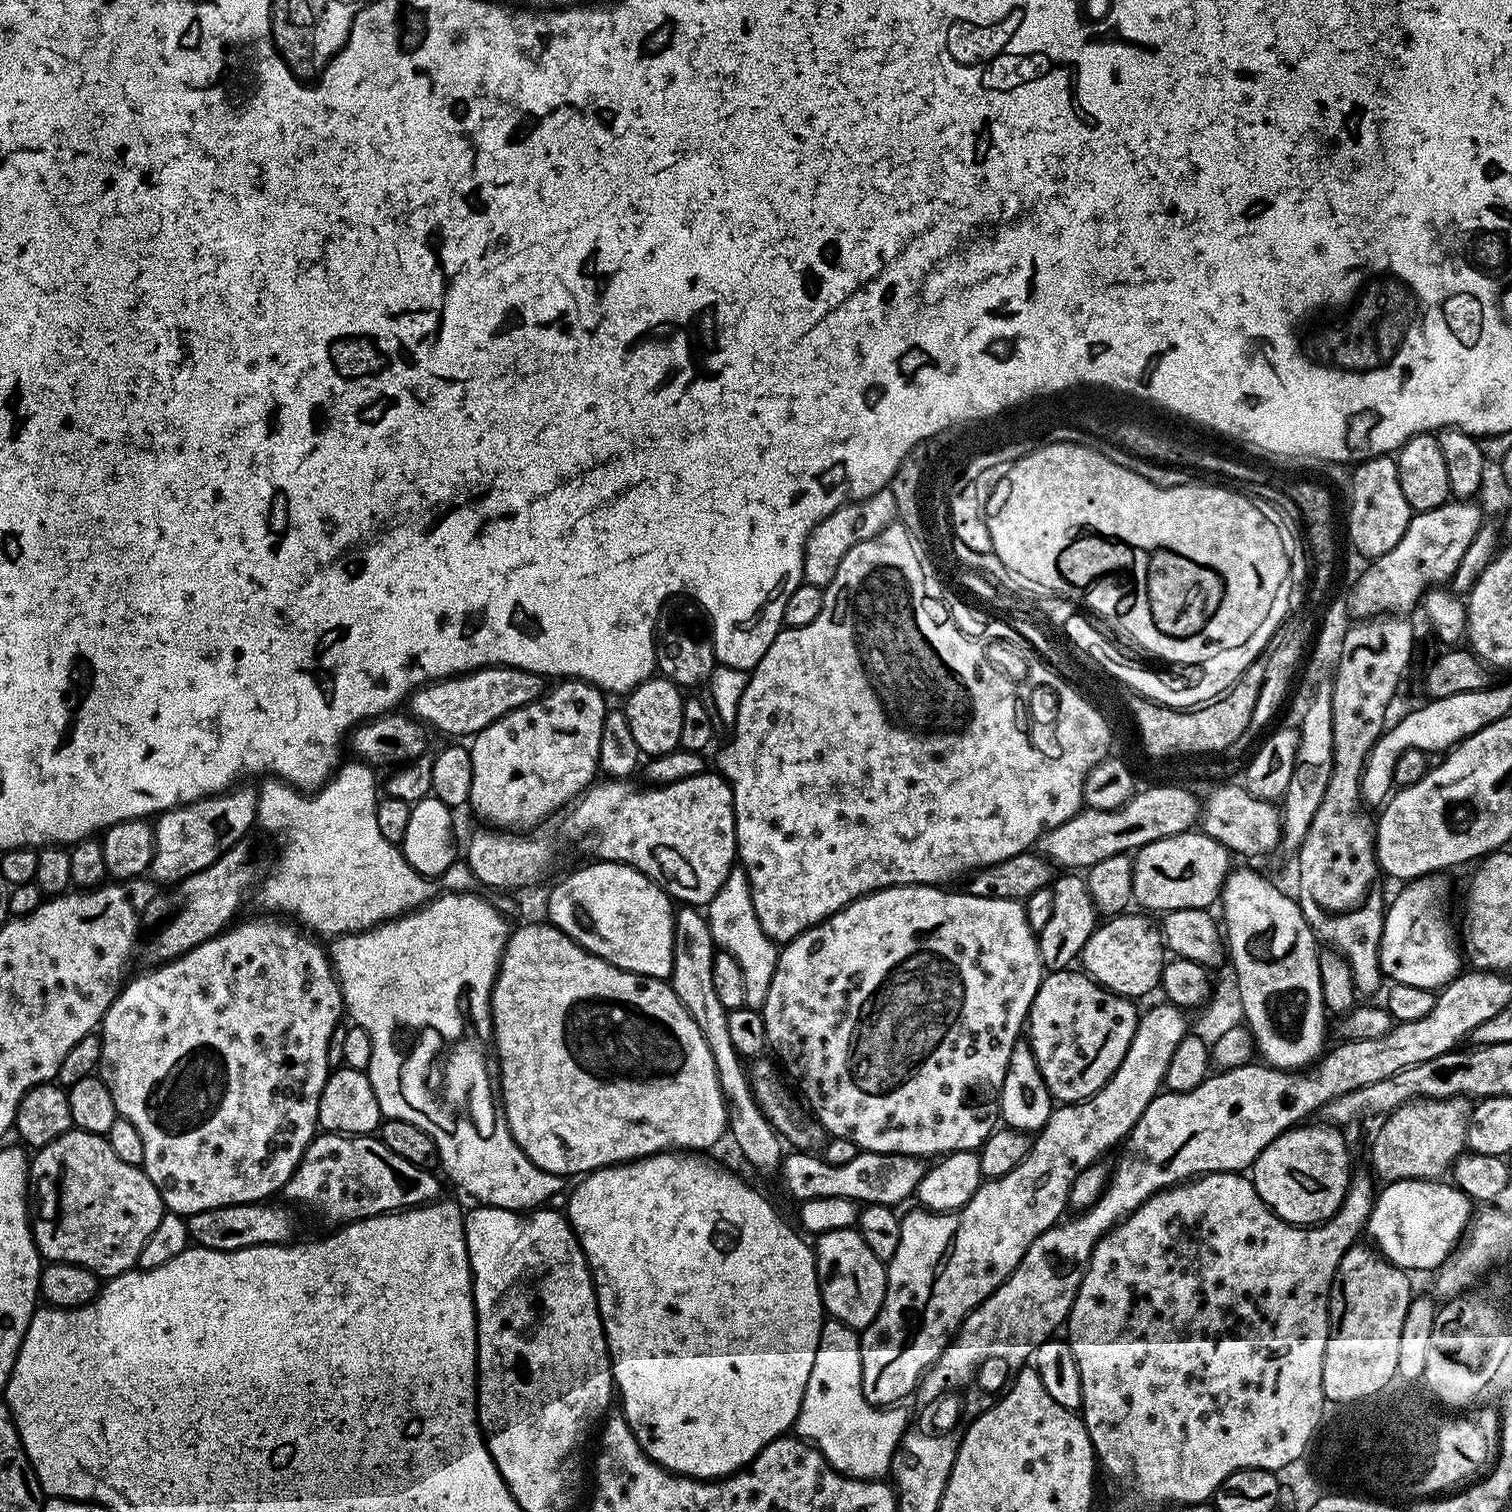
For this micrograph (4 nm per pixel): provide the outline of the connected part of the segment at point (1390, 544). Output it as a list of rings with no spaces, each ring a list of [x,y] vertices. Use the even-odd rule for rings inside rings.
[[[1391,455],[1374,456],[1371,460],[1355,465],[1351,472],[1352,505],[1348,508],[1348,536],[1362,555],[1375,558],[1398,546],[1414,513],[1402,495],[1398,466]]]

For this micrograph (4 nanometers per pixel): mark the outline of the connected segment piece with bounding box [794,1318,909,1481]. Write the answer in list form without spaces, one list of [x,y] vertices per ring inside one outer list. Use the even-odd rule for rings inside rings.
[[[831,1318],[825,1319],[822,1330],[820,1331],[818,1350],[816,1352],[816,1357],[814,1358],[814,1370],[810,1370],[810,1382],[806,1382],[806,1394],[802,1398],[802,1406],[800,1407],[800,1413],[798,1414],[798,1418],[794,1425],[794,1432],[800,1439],[807,1440],[813,1448],[818,1449],[826,1458],[828,1465],[836,1472],[840,1472],[844,1476],[851,1476],[854,1480],[879,1481],[881,1478],[887,1477],[884,1475],[886,1475],[887,1472],[889,1475],[890,1469],[893,1467],[894,1459],[892,1460],[892,1455],[895,1454],[896,1448],[898,1452],[904,1439],[905,1431],[909,1427],[908,1412],[904,1409],[904,1406],[876,1407],[871,1405],[863,1396],[862,1386],[860,1385],[862,1382],[862,1362],[860,1361],[859,1346],[860,1338],[857,1329],[849,1328],[848,1325],[842,1323],[841,1320],[834,1320]]]

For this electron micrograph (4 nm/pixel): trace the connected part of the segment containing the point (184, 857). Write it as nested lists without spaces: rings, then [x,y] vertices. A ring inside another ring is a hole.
[[[236,786],[215,796],[202,796],[192,804],[181,804],[179,808],[169,808],[154,820],[154,858],[150,876],[157,885],[179,885],[181,880],[206,870],[230,846],[234,846],[243,836],[249,835],[256,824],[257,789]]]

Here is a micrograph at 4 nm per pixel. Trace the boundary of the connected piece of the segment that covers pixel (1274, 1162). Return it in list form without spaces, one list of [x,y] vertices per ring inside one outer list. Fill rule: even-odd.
[[[1305,1123],[1289,1128],[1258,1154],[1250,1179],[1265,1204],[1288,1224],[1323,1224],[1339,1210],[1350,1187],[1348,1148],[1339,1127],[1327,1123]]]

